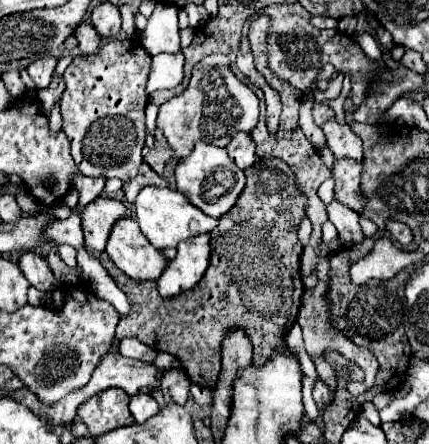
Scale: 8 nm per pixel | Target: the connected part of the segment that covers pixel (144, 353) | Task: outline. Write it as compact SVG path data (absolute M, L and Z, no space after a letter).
M127 337L127 339L119 341L117 351L119 351L119 355L123 355L123 357L139 359L139 361L145 361L145 363L153 363L155 357L157 357L157 351L155 351L153 347L143 345L143 343L141 343L139 339L135 339L135 337Z

